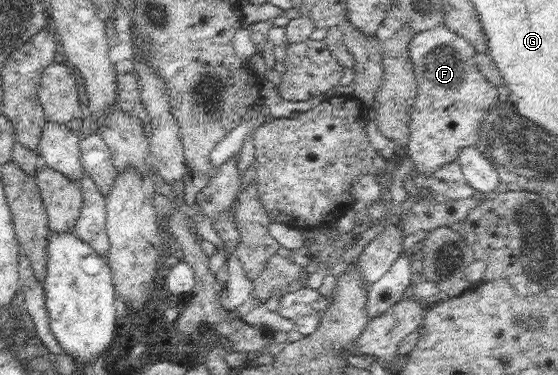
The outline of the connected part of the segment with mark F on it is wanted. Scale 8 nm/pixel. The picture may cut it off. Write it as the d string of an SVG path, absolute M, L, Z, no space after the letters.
M444 24L440 26L433 26L432 29L427 29L426 31L416 33L414 38L409 45L409 55L411 58L411 63L413 64L413 71L415 74L415 79L417 80L417 97L414 101L414 106L411 109L411 121L409 124L409 156L414 163L415 171L419 172L419 174L423 174L423 172L436 172L438 168L443 166L446 168L452 162L457 160L459 157L459 152L461 148L465 146L474 147L475 144L480 140L480 135L482 134L482 125L486 116L490 115L490 112L493 111L494 105L499 101L498 99L498 89L497 86L494 86L485 76L480 72L480 69L477 67L475 61L475 49L464 39L462 36L456 35L451 29L448 29Z

